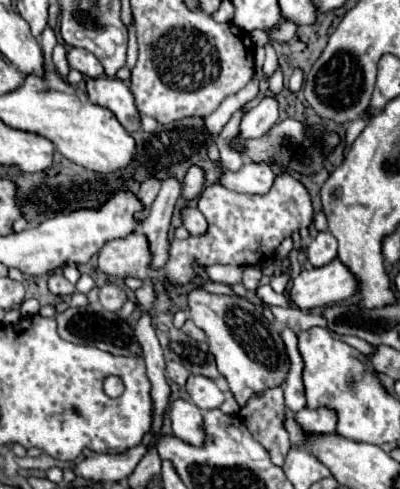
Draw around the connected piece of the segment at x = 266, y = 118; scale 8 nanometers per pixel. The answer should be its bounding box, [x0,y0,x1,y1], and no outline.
[239,96,279,140]

